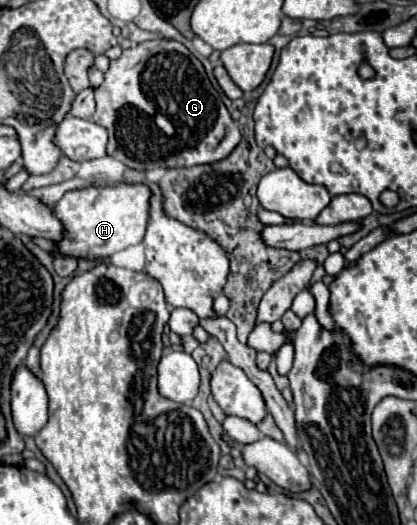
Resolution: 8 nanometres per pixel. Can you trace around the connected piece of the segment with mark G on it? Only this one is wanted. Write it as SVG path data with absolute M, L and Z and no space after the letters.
M154 39L124 49L118 59L110 59L104 81L94 89L96 111L92 121L108 131L106 153L124 165L146 171L154 167L192 167L226 159L242 141L236 121L230 117L218 91L210 85L202 63L174 39Z

